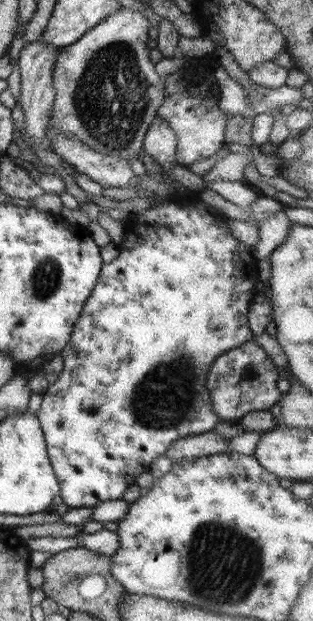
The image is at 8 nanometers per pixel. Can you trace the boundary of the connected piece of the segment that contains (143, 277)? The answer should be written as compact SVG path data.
M196 192L196 198L190 198L186 203L181 203L177 199L158 203L150 209L139 211L137 217L132 217L130 221L125 221L125 236L117 245L120 249L118 258L112 263L104 263L98 281L85 301L80 318L72 328L70 341L59 353L64 358L64 367L59 380L50 384L42 393L43 400L35 414L43 427L49 461L59 479L58 498L70 508L82 506L92 508L106 500L123 499L122 494L136 484L135 480L140 474L150 472L152 461L164 455L172 443L187 436L198 435L199 432L213 431L216 423L220 421L218 414L213 410L211 395L207 388L208 370L216 358L224 352L249 341L255 341L256 337L250 331L247 315L257 293L255 271L258 260L252 255L251 247L232 235L226 223L228 218L204 203L198 194L199 192Z

